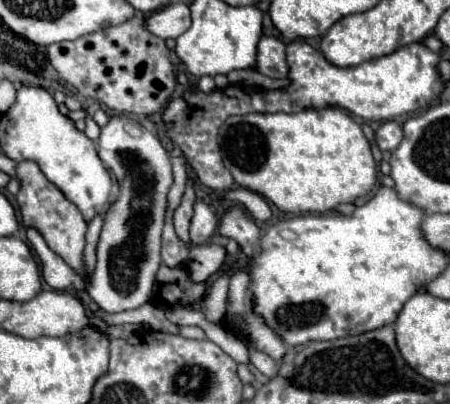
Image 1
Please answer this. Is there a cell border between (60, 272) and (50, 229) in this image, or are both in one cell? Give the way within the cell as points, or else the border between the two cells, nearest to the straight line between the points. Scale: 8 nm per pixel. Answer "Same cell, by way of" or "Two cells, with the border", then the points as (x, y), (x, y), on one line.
Two cells, with the border (24, 230), (29, 228), (37, 230), (57, 256), (60, 256), (75, 272), (87, 277)

